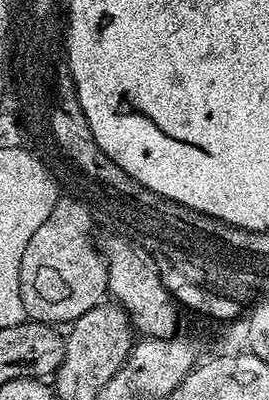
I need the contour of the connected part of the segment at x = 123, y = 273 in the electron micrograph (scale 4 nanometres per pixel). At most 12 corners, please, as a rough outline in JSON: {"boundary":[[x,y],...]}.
{"boundary":[[106,250],[108,294],[136,334],[174,337],[180,306],[154,264]]}

